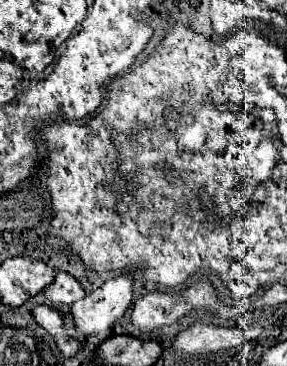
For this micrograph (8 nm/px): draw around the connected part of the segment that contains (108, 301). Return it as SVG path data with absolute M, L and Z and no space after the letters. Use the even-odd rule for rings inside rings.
M132 277L108 279L100 289L70 307L74 327L82 337L98 335L112 327L132 305Z

